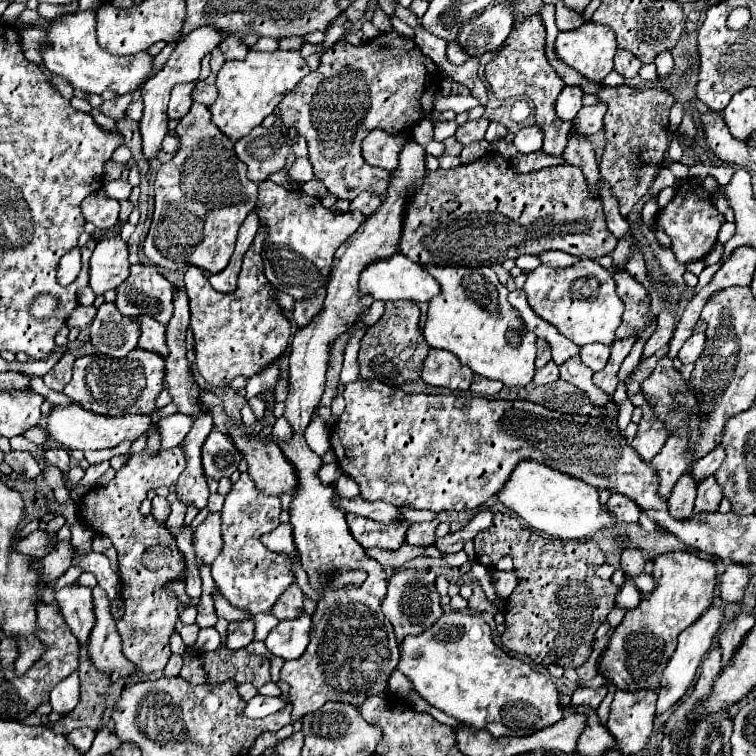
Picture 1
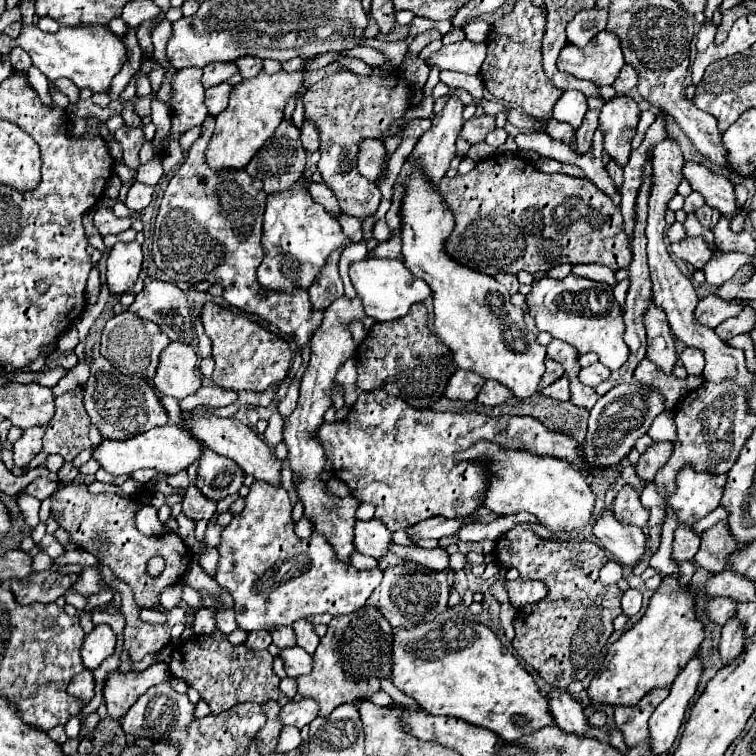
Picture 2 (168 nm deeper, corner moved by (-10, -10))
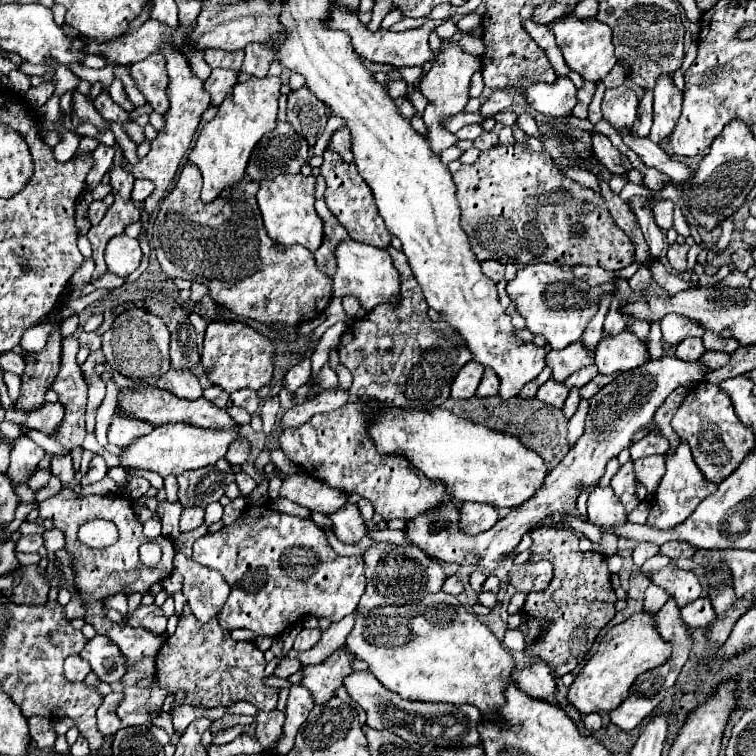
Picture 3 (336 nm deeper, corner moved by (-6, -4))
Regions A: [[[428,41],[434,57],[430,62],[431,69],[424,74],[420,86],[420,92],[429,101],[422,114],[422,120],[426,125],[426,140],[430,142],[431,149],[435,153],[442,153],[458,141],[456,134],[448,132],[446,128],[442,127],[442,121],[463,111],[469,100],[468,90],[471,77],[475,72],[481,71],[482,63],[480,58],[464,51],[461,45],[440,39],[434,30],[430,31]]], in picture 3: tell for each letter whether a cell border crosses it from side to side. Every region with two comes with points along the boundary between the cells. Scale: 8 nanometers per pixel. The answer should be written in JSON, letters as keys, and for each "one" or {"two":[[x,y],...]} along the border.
{"A":"one"}

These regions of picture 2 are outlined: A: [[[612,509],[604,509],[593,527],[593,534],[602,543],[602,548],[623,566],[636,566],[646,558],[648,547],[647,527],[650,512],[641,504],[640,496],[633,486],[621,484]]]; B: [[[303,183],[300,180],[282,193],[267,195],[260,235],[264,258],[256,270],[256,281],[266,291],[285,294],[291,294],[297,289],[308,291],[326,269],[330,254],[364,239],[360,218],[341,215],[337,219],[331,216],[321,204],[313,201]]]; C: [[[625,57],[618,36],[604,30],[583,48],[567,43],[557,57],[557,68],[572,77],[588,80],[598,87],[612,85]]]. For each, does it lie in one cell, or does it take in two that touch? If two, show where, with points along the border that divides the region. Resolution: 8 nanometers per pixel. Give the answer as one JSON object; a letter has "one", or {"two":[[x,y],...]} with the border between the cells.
{"A":{"two":[[612,509],[612,514],[624,525],[634,525],[645,530]]},"B":{"two":[[338,219],[340,229],[353,243]]},"C":"one"}

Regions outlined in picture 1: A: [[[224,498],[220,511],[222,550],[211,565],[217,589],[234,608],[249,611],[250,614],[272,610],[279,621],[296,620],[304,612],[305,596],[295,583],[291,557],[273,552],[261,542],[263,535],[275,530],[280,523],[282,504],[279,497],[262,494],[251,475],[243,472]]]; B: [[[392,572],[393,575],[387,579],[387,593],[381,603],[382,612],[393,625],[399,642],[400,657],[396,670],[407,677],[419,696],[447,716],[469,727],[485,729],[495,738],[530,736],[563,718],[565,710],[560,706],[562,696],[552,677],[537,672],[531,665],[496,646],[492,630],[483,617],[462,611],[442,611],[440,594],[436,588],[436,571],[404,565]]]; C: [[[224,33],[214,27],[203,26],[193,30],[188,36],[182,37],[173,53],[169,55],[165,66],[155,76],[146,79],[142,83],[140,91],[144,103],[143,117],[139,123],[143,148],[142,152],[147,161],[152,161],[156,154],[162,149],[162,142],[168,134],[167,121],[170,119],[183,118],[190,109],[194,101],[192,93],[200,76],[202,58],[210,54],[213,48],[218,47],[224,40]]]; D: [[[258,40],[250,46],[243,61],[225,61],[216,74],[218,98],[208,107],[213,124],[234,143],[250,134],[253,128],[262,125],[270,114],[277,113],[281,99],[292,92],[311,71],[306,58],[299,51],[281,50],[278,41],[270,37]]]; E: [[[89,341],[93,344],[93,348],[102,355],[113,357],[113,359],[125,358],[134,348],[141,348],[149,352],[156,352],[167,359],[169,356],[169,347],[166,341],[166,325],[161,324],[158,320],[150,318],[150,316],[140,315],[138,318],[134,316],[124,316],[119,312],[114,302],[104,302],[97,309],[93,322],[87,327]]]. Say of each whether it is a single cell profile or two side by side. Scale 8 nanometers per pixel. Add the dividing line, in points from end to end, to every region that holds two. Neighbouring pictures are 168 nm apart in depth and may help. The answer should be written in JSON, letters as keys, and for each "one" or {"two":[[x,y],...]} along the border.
{"A":{"two":[[294,583],[278,598],[272,609]]},"B":{"two":[[443,612],[429,626],[416,634],[406,635],[399,642]]},"C":{"two":[[195,81],[188,80],[177,83],[171,89],[166,110],[169,119]]},"D":{"two":[[250,49],[270,52],[278,49]]},"E":{"two":[[137,318],[140,330],[137,340],[138,346]]}}

